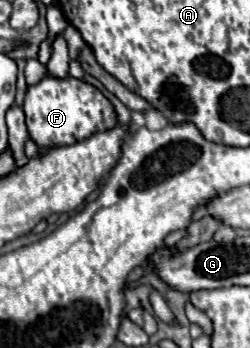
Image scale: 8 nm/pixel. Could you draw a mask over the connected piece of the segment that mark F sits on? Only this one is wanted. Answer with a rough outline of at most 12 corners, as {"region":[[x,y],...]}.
{"region":[[50,77],[26,91],[26,127],[42,147],[116,125],[90,83]]}

